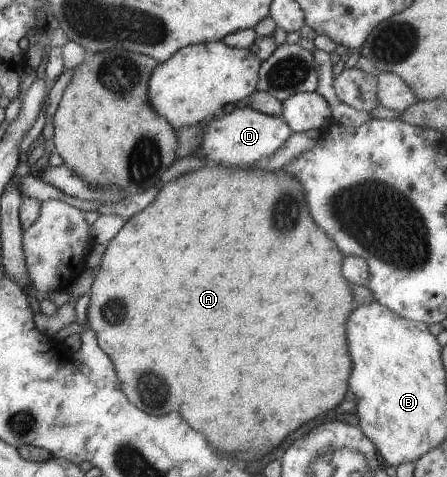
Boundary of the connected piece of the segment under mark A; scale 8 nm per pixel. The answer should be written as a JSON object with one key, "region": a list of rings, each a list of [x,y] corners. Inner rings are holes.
{"region":[[[207,163],[201,169],[197,171],[189,171],[184,175],[181,175],[175,181],[169,181],[163,183],[163,187],[159,189],[159,193],[155,195],[151,203],[147,205],[144,209],[141,209],[139,213],[133,215],[130,219],[125,221],[125,225],[109,239],[109,242],[105,245],[105,252],[103,253],[101,263],[96,269],[95,277],[93,277],[93,284],[91,285],[91,290],[88,292],[89,303],[87,304],[86,313],[86,324],[87,329],[95,333],[96,341],[99,348],[111,359],[111,364],[115,369],[115,376],[117,381],[119,381],[119,387],[121,387],[121,392],[127,400],[137,407],[139,411],[147,413],[147,415],[163,415],[163,413],[169,413],[169,411],[187,411],[189,417],[185,417],[191,425],[191,429],[199,431],[205,435],[207,443],[217,447],[217,449],[235,449],[235,451],[224,451],[225,453],[241,454],[244,460],[259,460],[261,457],[269,454],[271,449],[277,448],[277,445],[283,441],[285,435],[289,435],[291,431],[295,431],[301,423],[313,419],[315,415],[335,407],[345,391],[347,391],[347,379],[349,379],[349,371],[351,371],[351,359],[349,359],[349,353],[347,353],[347,343],[345,343],[345,321],[349,317],[349,313],[357,307],[356,303],[353,303],[353,297],[351,295],[350,284],[341,276],[341,253],[336,248],[335,243],[321,231],[315,227],[309,211],[307,209],[306,201],[303,197],[303,189],[299,187],[299,183],[295,181],[295,177],[291,177],[289,173],[281,171],[281,169],[273,171],[261,171],[261,169],[255,169],[253,167],[245,168],[244,170],[240,168],[232,168],[224,165],[214,165]]]}

